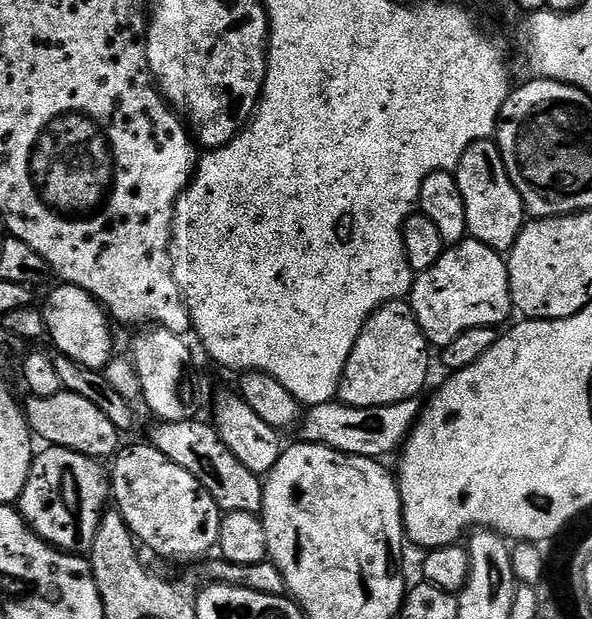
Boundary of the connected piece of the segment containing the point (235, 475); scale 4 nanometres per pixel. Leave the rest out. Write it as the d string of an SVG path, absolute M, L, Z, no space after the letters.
M192 420L190 422L159 422L151 430L150 445L155 446L173 464L181 464L181 468L198 480L213 496L220 511L232 514L233 512L249 512L259 514L263 508L263 482L260 475L249 472L229 448L225 448L225 440L215 431L210 421Z

